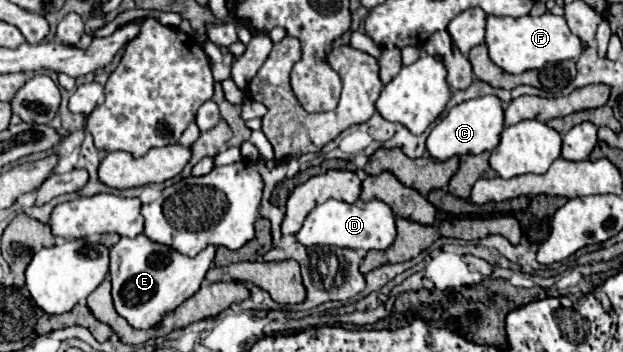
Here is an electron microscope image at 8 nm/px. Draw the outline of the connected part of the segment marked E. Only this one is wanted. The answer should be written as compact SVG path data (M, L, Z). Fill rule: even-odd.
M146 234L120 238L120 242L110 248L110 278L116 312L124 316L132 328L146 330L156 326L166 312L174 312L186 298L198 292L200 282L212 266L214 252L216 248L208 246L190 258L166 244L152 242Z

